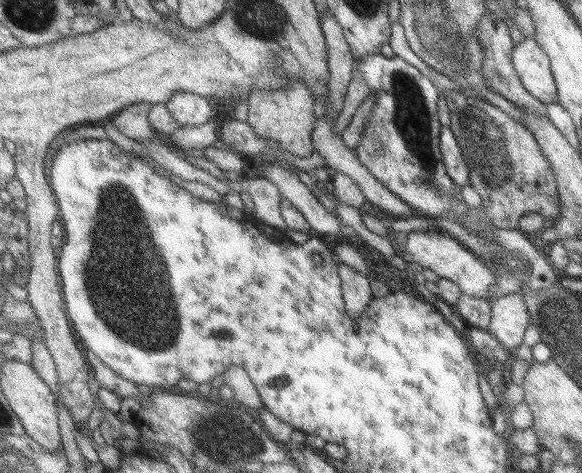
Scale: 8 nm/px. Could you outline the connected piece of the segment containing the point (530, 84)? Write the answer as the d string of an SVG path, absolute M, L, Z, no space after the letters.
M524 38L510 50L510 63L528 95L540 103L557 103L556 87L546 54L533 38Z

